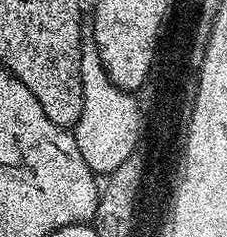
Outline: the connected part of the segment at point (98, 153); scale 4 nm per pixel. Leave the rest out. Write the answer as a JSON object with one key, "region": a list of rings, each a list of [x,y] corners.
{"region":[[[92,26],[81,28],[81,85],[83,87],[83,111],[71,134],[79,145],[79,153],[83,153],[83,161],[98,177],[112,176],[113,172],[128,164],[136,143],[140,141],[143,124],[143,109],[137,104],[136,94],[117,87],[107,77],[103,65],[99,61],[99,53],[95,45]]]}

